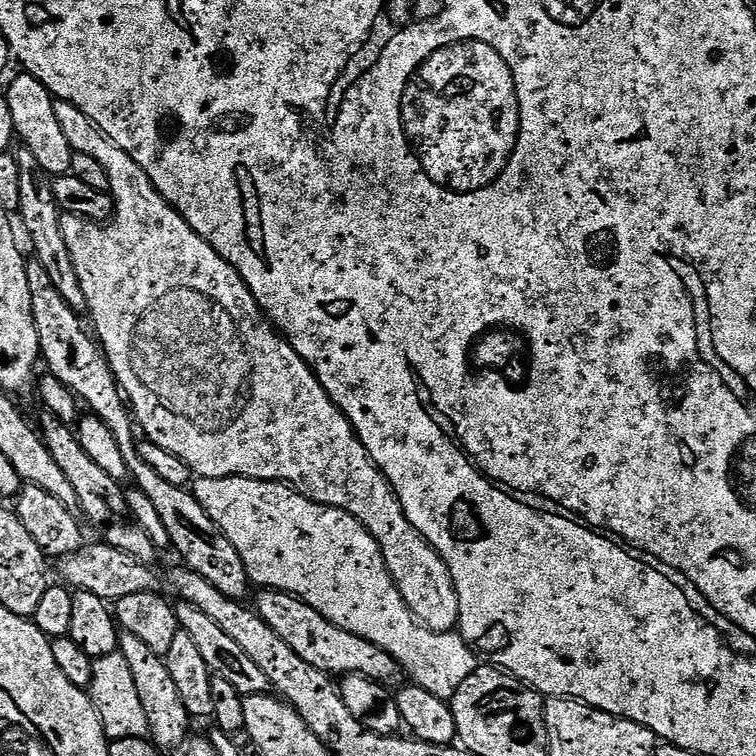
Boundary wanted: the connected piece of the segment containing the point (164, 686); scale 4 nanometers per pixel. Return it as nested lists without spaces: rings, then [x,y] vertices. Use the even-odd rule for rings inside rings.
[[[126,634],[120,640],[120,653],[134,674],[135,685],[138,686],[138,696],[146,707],[147,720],[152,725],[152,740],[163,753],[181,750],[187,745],[192,717],[187,710],[187,704],[175,686],[174,678],[169,673],[165,659],[150,650],[136,635]]]

